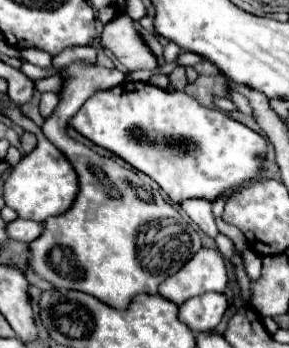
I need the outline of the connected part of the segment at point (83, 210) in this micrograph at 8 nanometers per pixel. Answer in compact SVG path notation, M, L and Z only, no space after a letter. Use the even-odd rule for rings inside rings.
M85 61L71 63L61 69L59 75L65 79L65 87L59 95L61 99L57 109L43 123L41 131L73 163L81 191L73 207L63 215L49 217L45 221L43 235L29 243L29 267L39 277L51 281L57 289L83 291L109 307L127 309L135 295L157 293L157 279L153 279L149 271L141 271L141 267L137 267L137 259L133 259L133 235L137 235L137 227L141 227L141 223L149 223L149 219L165 219L165 215L177 215L177 209L163 199L159 185L151 177L141 177L139 171L97 155L65 133L67 117L73 117L93 93L121 85L125 75L118 69L99 67L97 63ZM141 197L145 197L145 201Z

